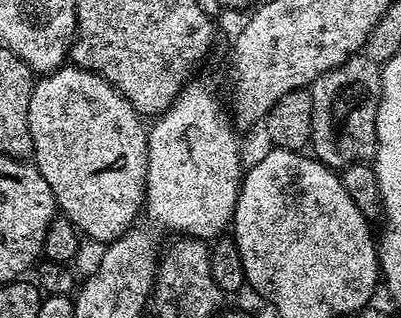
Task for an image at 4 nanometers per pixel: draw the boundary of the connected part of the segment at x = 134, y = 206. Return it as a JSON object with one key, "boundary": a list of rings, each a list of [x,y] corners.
{"boundary":[[[66,66],[61,70],[43,75],[41,79],[35,83],[32,90],[32,98],[28,102],[28,126],[32,130],[32,142],[34,150],[32,153],[32,163],[35,168],[40,170],[40,174],[44,178],[44,182],[48,182],[48,186],[52,186],[52,194],[54,195],[54,203],[57,211],[61,213],[65,219],[74,223],[75,228],[83,237],[91,236],[94,240],[99,240],[102,246],[110,243],[112,240],[119,240],[125,232],[135,227],[134,220],[144,208],[144,197],[146,195],[146,145],[148,143],[148,132],[144,127],[143,121],[138,115],[138,111],[132,107],[127,100],[106,80],[101,80],[94,72],[86,72],[83,68],[77,66]]]}

